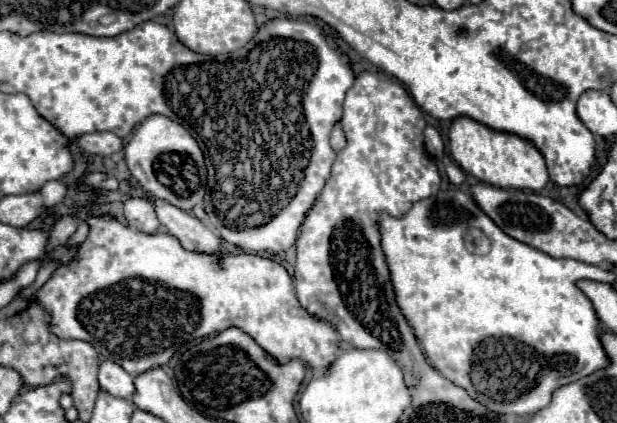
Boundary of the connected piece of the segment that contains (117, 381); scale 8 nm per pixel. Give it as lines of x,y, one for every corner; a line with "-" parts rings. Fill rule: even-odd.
102,360
100,370
98,370
98,382
100,382
100,388
110,392
112,396
130,400
134,394
132,376
124,372
124,368
120,368
120,364
112,360

